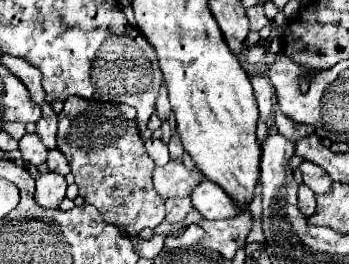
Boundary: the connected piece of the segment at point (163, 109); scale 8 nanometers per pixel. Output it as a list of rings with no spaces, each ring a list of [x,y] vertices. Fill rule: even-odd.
[[[162,83],[162,87],[160,87],[160,95],[158,95],[158,101],[156,101],[156,109],[158,109],[160,119],[164,119],[164,117],[168,117],[168,115],[170,115],[168,91],[166,91],[166,85],[164,85],[164,83]]]

